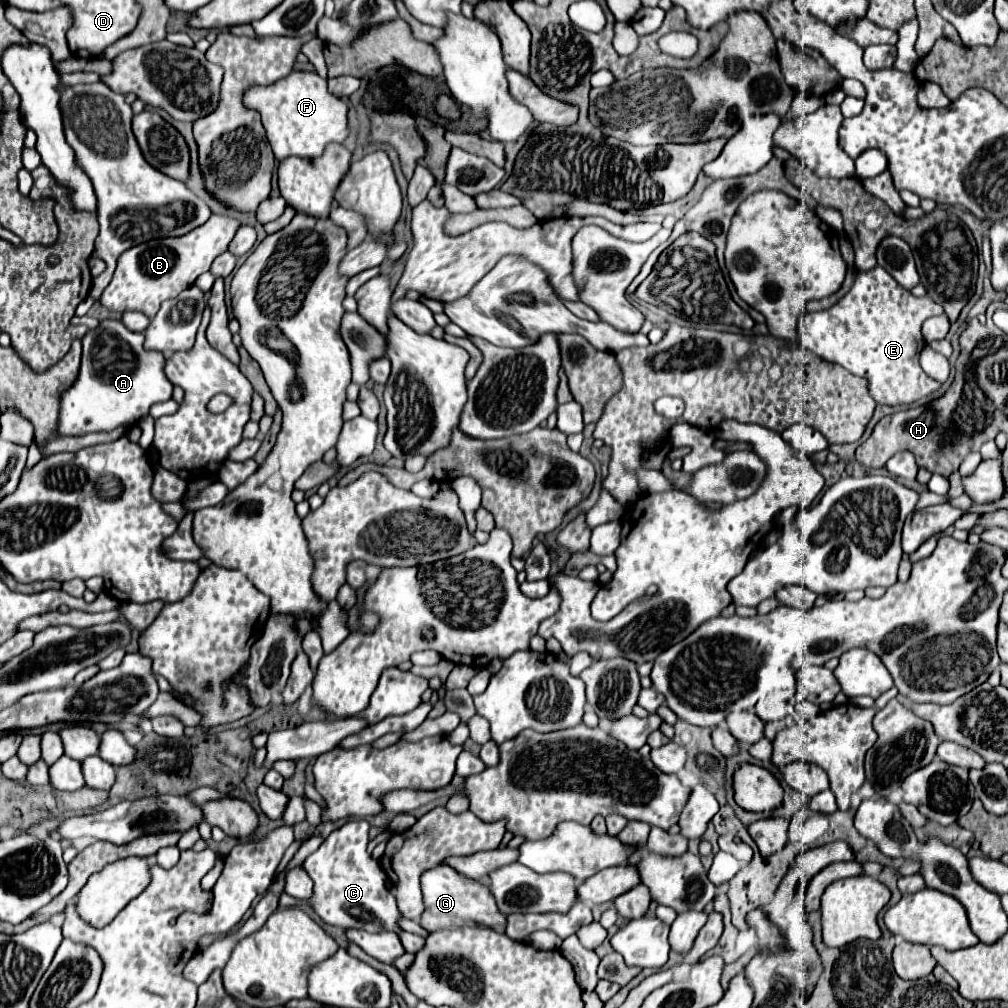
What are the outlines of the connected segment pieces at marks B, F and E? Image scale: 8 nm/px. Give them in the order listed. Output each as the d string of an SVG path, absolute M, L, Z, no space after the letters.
M214 213L208 223L196 227L188 235L182 237L168 237L168 239L152 239L148 243L140 243L128 251L124 251L118 259L118 267L110 285L104 289L100 303L102 307L124 313L124 311L140 311L148 317L156 315L160 303L166 299L174 299L186 287L194 285L194 281L210 271L214 259L224 253L234 239L240 221L230 215Z
M292 71L288 77L272 85L250 87L244 95L244 103L260 111L262 125L278 161L288 157L316 159L330 143L342 145L350 135L348 105L328 91L328 81L318 73Z
M874 267L858 273L852 289L836 305L826 311L806 313L800 323L800 339L818 357L842 365L852 375L864 377L876 403L908 405L942 387L942 383L928 377L920 367L920 353L926 345L922 323L942 313L944 307L940 303L928 297L914 297L888 271Z

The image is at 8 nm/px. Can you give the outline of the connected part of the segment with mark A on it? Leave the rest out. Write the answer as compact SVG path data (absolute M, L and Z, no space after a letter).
M100 321L96 329L92 329L82 339L82 365L80 375L74 387L70 387L62 395L60 403L60 435L86 435L94 431L112 431L124 423L134 423L148 415L148 409L158 403L172 397L174 385L164 375L164 355L160 351L148 351L144 347L144 335L128 331L128 327L122 327L120 321Z

